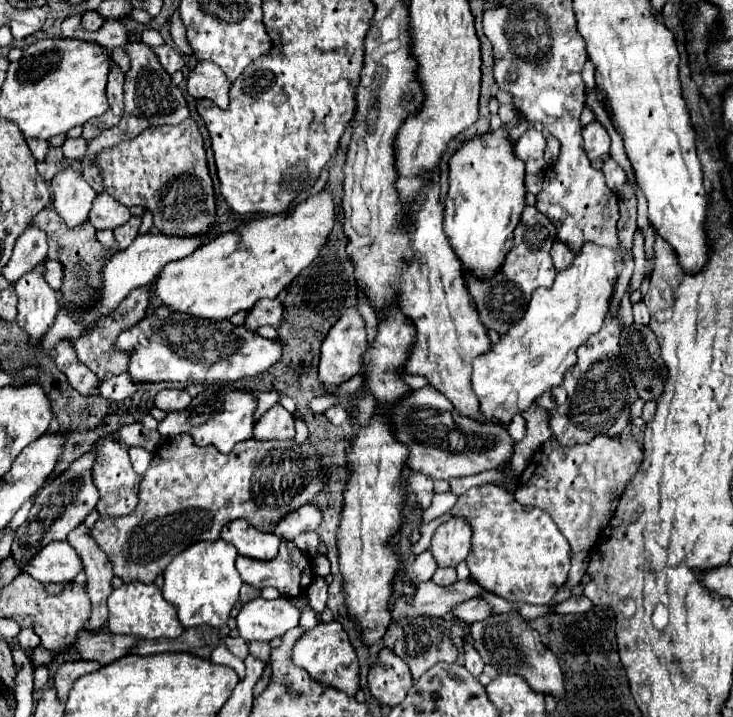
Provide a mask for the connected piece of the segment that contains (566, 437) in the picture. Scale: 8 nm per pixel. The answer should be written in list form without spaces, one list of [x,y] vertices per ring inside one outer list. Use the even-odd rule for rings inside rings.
[[[606,317],[602,329],[592,335],[578,351],[574,371],[552,389],[556,409],[552,409],[550,429],[562,445],[588,443],[596,435],[616,437],[630,421],[630,405],[638,399],[628,371],[624,371],[624,359],[620,359],[620,325],[618,317]]]

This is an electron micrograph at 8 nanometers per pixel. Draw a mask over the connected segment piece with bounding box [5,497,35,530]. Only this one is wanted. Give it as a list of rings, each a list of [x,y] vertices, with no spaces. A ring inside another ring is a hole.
[[[31,497],[27,502],[22,505],[22,507],[17,511],[14,515],[13,519],[10,523],[5,527],[5,529],[13,529],[15,530],[17,527],[21,526],[28,520],[29,512],[34,504],[35,498]]]

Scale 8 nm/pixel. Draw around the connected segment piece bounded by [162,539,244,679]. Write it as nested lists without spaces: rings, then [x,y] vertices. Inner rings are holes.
[[[200,541],[192,547],[188,547],[186,551],[180,553],[180,557],[174,557],[172,565],[168,565],[168,569],[164,571],[164,587],[162,587],[162,597],[176,607],[178,611],[178,619],[182,623],[182,627],[196,627],[198,623],[206,623],[214,629],[220,631],[220,647],[216,647],[212,651],[210,661],[216,665],[226,665],[232,667],[240,679],[244,679],[244,661],[234,657],[224,639],[228,635],[228,619],[230,619],[230,611],[238,601],[238,593],[242,587],[242,579],[240,573],[234,567],[236,561],[236,549],[232,549],[232,545],[228,545],[226,541]]]

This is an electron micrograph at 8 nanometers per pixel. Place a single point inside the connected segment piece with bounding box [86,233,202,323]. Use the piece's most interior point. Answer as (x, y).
(138, 265)

